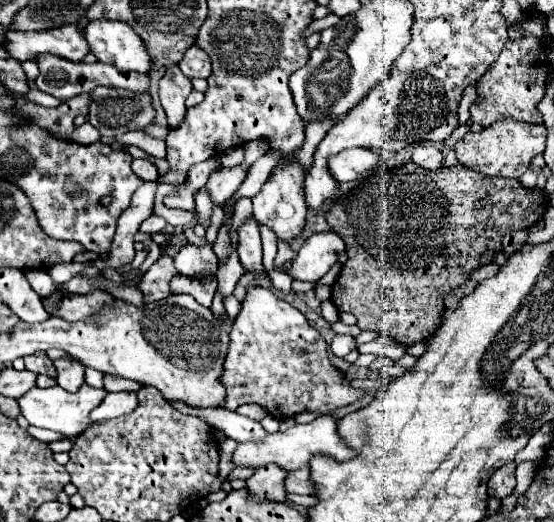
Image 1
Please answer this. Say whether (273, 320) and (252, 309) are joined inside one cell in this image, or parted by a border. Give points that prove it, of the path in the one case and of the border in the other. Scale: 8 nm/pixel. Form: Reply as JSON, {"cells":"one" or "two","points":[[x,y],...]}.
{"cells":"one","points":[[263,318]]}

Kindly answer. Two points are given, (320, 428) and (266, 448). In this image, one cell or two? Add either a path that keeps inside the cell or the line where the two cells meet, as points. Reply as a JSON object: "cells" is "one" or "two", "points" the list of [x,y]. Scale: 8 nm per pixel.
{"cells":"one","points":[[295,440]]}

